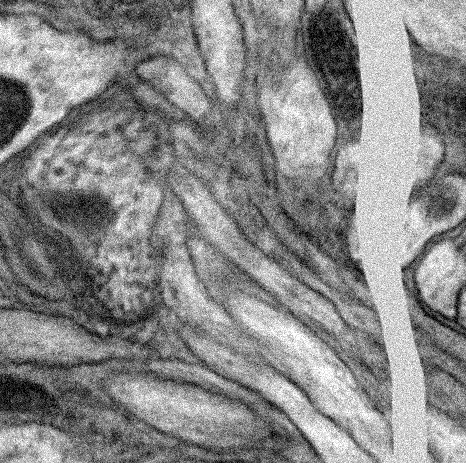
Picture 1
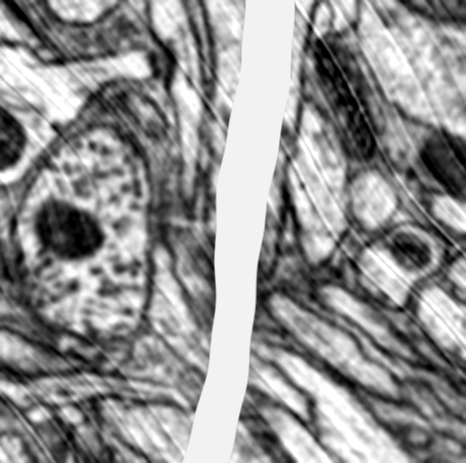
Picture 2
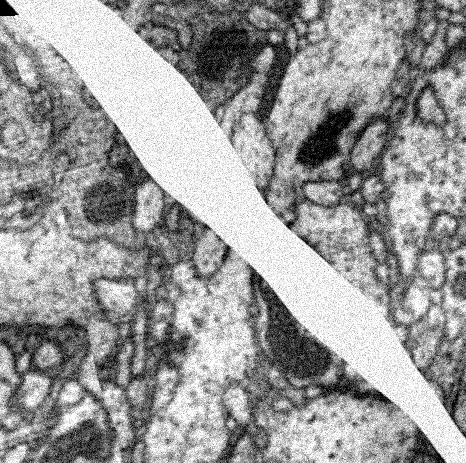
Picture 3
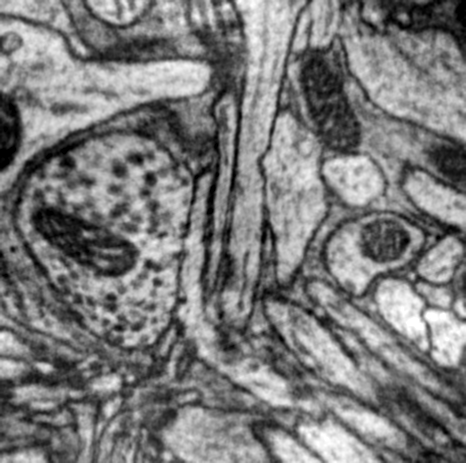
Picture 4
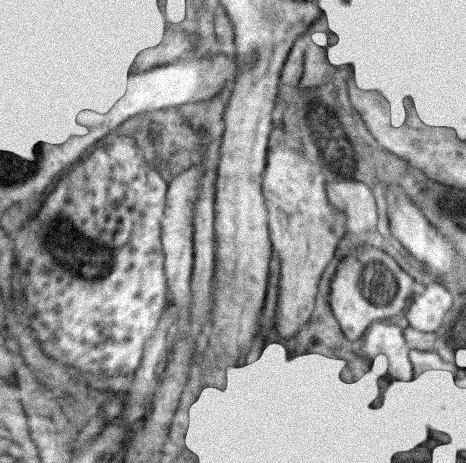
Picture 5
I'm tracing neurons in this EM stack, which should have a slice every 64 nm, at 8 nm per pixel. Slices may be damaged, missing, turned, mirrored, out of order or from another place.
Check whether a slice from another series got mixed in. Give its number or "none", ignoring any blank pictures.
3

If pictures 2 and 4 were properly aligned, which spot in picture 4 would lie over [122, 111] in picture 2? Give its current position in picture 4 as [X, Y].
[163, 128]

